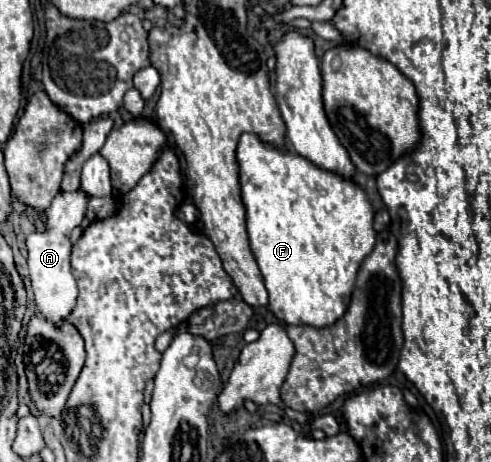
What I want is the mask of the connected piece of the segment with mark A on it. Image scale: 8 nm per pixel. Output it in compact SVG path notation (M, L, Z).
M70 191L70 193L58 193L50 207L44 209L46 221L42 231L34 231L26 237L26 249L28 249L28 273L32 281L32 291L36 305L40 313L44 313L52 323L62 325L62 321L68 317L68 313L76 305L76 279L70 269L70 253L72 253L72 243L70 243L70 233L76 225L82 223L84 213L88 207L88 199L82 191Z

